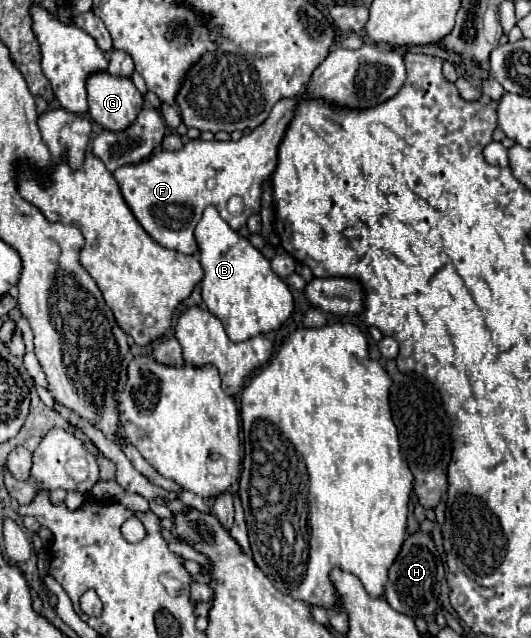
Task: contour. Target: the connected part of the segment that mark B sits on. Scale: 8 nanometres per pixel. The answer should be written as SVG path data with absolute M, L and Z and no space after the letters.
M214 206L204 210L204 216L196 226L196 240L204 268L202 300L206 302L210 314L224 324L232 342L244 342L258 334L278 330L290 318L294 312L290 288L278 274L272 272L270 262L220 218Z

